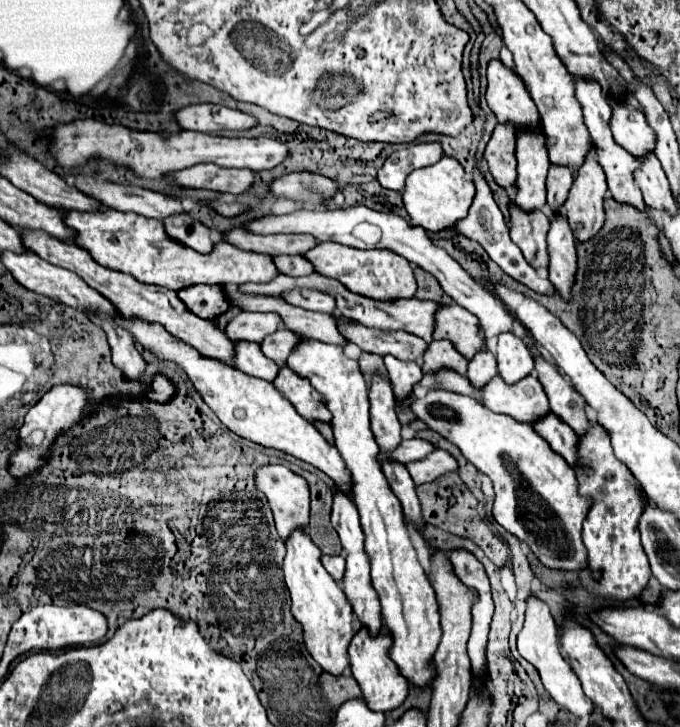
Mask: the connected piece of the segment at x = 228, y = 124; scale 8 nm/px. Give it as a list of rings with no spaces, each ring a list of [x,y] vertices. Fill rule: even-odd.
[[[215,103],[185,105],[179,111],[175,111],[175,119],[183,129],[201,131],[201,133],[217,133],[217,131],[231,131],[231,129],[241,131],[257,123],[251,115]]]

